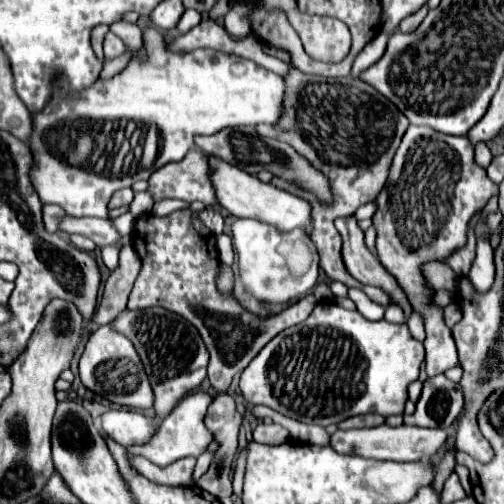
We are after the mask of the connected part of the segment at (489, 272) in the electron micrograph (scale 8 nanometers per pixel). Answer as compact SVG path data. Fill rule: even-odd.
M478 237L478 247L476 247L476 259L472 263L472 269L468 273L470 281L478 291L490 289L494 281L494 253L490 239Z

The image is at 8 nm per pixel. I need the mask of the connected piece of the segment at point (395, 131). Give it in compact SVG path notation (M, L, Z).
M292 69L292 73L288 73L284 77L284 81L286 81L286 101L284 101L286 113L284 113L284 117L274 127L258 125L256 129L264 137L274 137L274 139L290 143L300 155L310 159L310 163L314 167L322 169L330 177L332 193L334 193L334 205L324 207L312 195L306 195L306 193L294 193L294 195L304 197L312 203L314 231L310 233L310 237L312 237L312 241L318 249L318 255L320 255L320 269L330 279L342 281L346 287L358 287L360 289L362 283L356 281L348 271L342 269L342 239L337 230L332 230L332 221L336 217L354 215L360 205L374 201L376 195L380 193L380 189L384 189L384 185L388 181L394 151L398 149L400 139L402 139L404 131L408 129L408 119L398 111L398 107L392 101L388 101L382 93L378 93L372 85L368 85L362 79L354 79L354 77L328 79L328 77L320 77L320 75L306 75L298 69Z

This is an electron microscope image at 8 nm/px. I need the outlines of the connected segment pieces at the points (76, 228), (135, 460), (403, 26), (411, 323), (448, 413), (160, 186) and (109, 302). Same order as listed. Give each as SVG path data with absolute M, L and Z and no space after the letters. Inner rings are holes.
M66 217L60 223L60 229L66 233L80 233L90 237L98 247L106 245L132 245L132 235L122 235L114 229L110 219L96 219L96 217Z
M132 455L128 461L132 463L132 467L140 475L150 479L152 483L170 485L170 487L176 487L176 485L184 487L184 485L188 485L192 469L194 469L194 463L196 463L194 457L184 457L184 459L178 459L178 461L170 463L170 465L166 465L166 467L160 467L160 465L150 463L144 457L138 457L138 455Z
M424 5L422 9L418 9L414 15L406 17L406 19L400 23L400 31L402 31L402 33L414 33L414 29L418 29L418 25L420 25L422 19L426 17L426 13L428 13L428 9L426 9L426 5Z
M412 309L412 317L408 319L408 329L410 329L410 333L412 333L412 337L414 339L418 339L418 341L424 341L424 337L426 337L426 331L424 331L424 317L420 315L420 311L416 311L416 309Z
M436 375L424 381L416 411L406 419L406 423L418 427L448 429L460 415L462 405L464 397L458 385L448 381L444 375Z
M194 147L182 161L168 163L168 165L160 167L158 171L154 171L152 177L148 179L148 193L152 193L156 201L162 201L162 199L182 199L186 203L202 201L206 207L218 207L216 189L214 189L214 185L210 181L210 173L212 173L210 155L206 155L204 151Z
M124 247L120 251L120 267L112 271L104 285L104 295L100 299L100 305L90 321L102 323L106 319L100 319L98 315L112 315L112 319L118 317L120 311L126 309L126 301L132 289L132 283L140 271L140 257L134 247Z

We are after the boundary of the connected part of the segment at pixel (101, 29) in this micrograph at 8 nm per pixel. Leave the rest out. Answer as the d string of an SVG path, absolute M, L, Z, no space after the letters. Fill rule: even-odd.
M98 25L94 31L92 31L92 49L96 53L96 57L100 61L104 61L104 53L102 53L102 41L104 41L104 35L108 33L108 25Z

